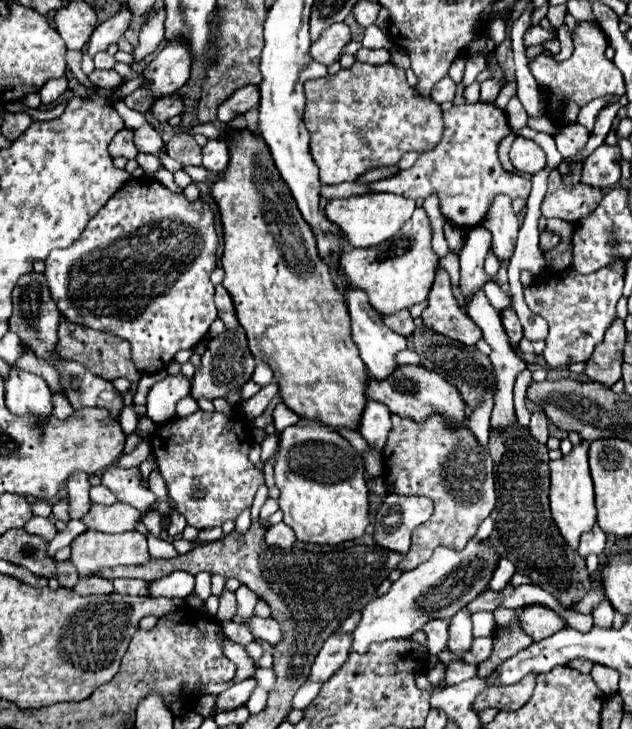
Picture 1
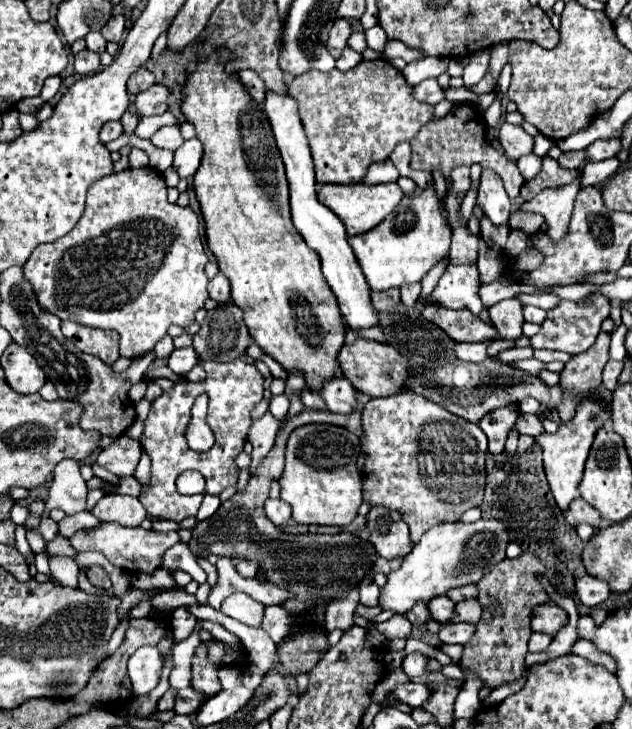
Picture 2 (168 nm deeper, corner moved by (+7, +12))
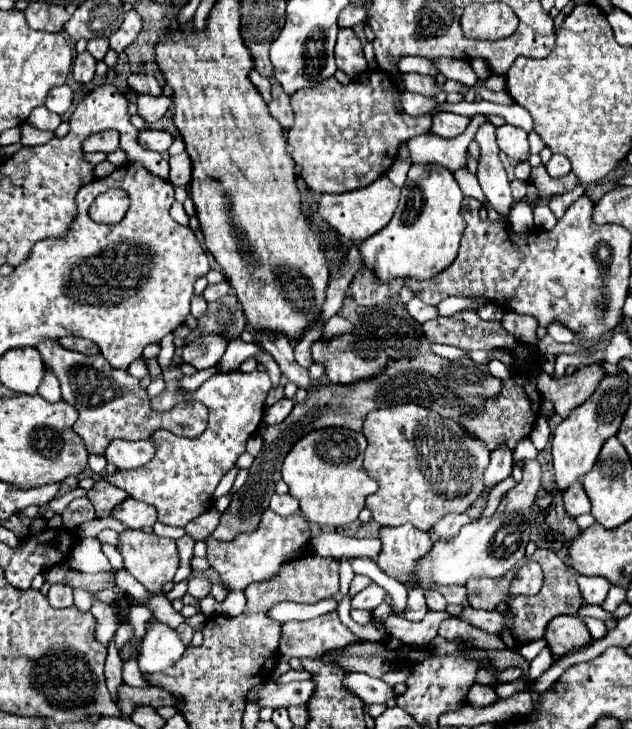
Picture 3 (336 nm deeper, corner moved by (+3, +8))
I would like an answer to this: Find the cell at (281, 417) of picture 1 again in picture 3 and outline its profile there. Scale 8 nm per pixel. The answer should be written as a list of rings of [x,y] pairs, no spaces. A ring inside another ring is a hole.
[[[284,398],[284,400],[276,402],[272,408],[268,408],[268,412],[264,416],[264,422],[266,424],[280,424],[292,412],[292,408],[294,408],[294,400]]]

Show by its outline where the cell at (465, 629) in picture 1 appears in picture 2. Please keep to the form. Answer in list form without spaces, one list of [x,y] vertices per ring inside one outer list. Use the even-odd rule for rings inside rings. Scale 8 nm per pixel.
[[[436,596],[434,600],[428,602],[428,608],[430,608],[430,614],[432,614],[432,618],[436,622],[448,624],[450,618],[452,618],[452,612],[456,608],[456,604],[448,596]]]

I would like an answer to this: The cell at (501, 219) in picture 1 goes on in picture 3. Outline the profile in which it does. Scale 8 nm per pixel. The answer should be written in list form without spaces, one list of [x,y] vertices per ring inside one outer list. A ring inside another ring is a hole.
[[[484,122],[474,140],[480,146],[480,158],[478,158],[478,182],[488,198],[488,202],[492,204],[492,208],[506,216],[514,204],[512,194],[510,194],[510,182],[506,176],[506,170],[500,162],[500,150],[496,144],[496,136],[494,136],[494,126],[490,122]]]

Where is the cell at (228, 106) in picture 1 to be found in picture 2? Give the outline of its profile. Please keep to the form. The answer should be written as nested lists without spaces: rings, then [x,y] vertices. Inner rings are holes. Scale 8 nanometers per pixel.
[[[240,70],[240,72],[236,72],[236,76],[242,82],[242,86],[246,88],[246,92],[250,92],[252,100],[256,104],[262,104],[264,102],[264,90],[266,90],[262,78],[252,70]]]

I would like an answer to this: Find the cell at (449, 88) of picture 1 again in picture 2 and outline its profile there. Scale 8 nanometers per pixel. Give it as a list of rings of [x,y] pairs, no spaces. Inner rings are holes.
[[[428,78],[428,80],[424,80],[424,82],[414,86],[414,96],[418,100],[422,100],[422,102],[438,104],[444,98],[444,92],[442,92],[442,88],[440,88],[436,78]]]

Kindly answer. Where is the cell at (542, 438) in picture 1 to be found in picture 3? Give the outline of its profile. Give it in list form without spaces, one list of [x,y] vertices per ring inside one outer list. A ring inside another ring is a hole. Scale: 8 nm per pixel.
[[[526,460],[524,466],[524,480],[514,486],[510,492],[504,494],[498,510],[494,516],[486,520],[476,520],[466,524],[456,538],[450,542],[436,542],[432,552],[424,556],[418,562],[418,582],[410,586],[422,586],[422,588],[432,588],[434,584],[442,586],[464,586],[468,578],[472,576],[488,576],[488,578],[500,578],[508,570],[512,570],[522,558],[524,558],[524,548],[530,540],[530,520],[532,520],[532,504],[536,500],[536,494],[542,484],[542,468],[540,462]]]

